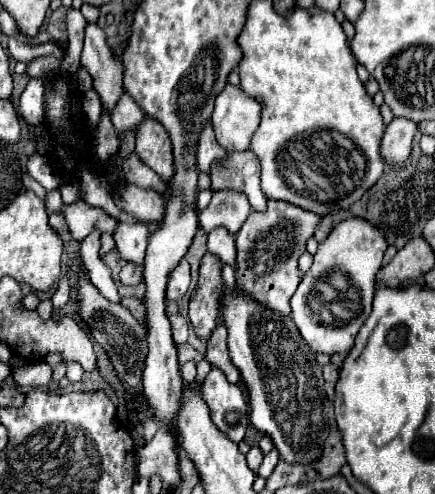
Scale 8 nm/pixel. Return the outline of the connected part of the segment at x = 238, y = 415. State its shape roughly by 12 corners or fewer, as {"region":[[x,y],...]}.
{"region":[[212,366],[202,396],[216,428],[238,444],[248,400]]}

